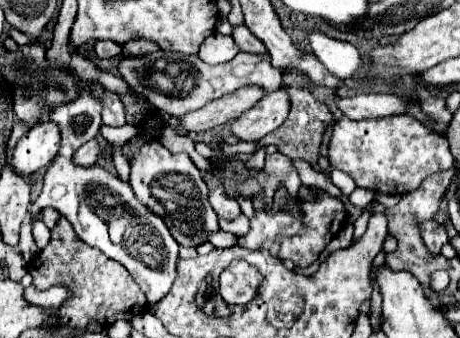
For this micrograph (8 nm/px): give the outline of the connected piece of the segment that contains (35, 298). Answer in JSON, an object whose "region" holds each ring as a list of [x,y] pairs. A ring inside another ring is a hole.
{"region":[[[33,285],[25,289],[25,299],[33,305],[43,305],[43,307],[59,307],[63,299],[67,299],[69,293],[63,287],[51,287],[45,291],[37,291]]]}

